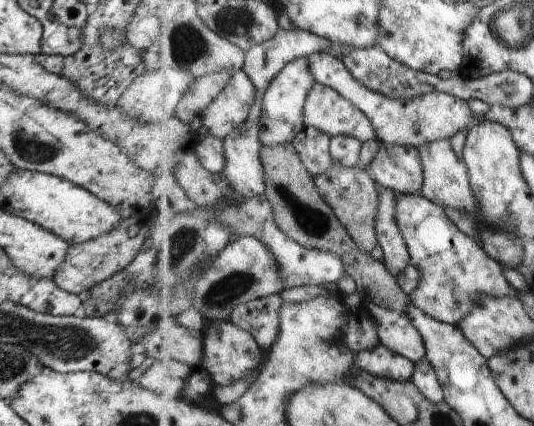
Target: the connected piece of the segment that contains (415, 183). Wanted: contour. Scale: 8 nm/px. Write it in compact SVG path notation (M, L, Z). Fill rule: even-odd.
M384 142L372 165L368 167L378 183L415 196L422 194L426 172L421 149L415 145Z

